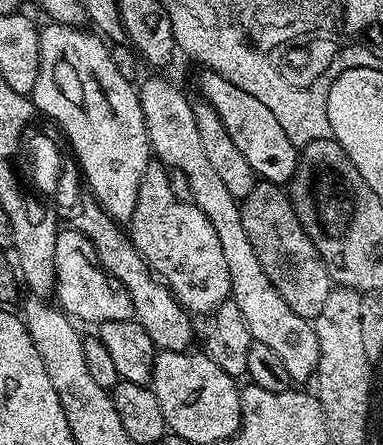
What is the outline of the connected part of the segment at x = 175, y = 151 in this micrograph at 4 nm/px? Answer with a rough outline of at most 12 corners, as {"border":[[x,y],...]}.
{"border":[[138,90],[152,154],[180,169],[229,266],[230,300],[292,382],[319,372],[315,326],[277,295],[240,202],[209,167],[192,102]]}

